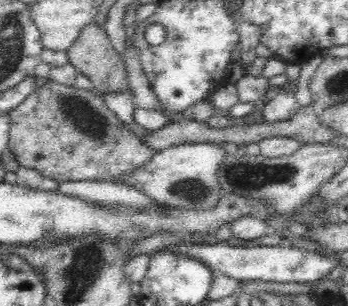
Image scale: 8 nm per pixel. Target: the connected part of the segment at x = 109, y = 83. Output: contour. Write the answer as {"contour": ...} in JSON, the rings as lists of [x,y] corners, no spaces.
{"contour":[[[94,21],[91,24],[87,24],[79,32],[75,42],[66,50],[68,62],[75,67],[75,72],[88,76],[91,79],[93,90],[101,95],[129,90],[125,61],[113,49],[113,45],[111,45],[104,28],[105,23],[97,24]]]}

